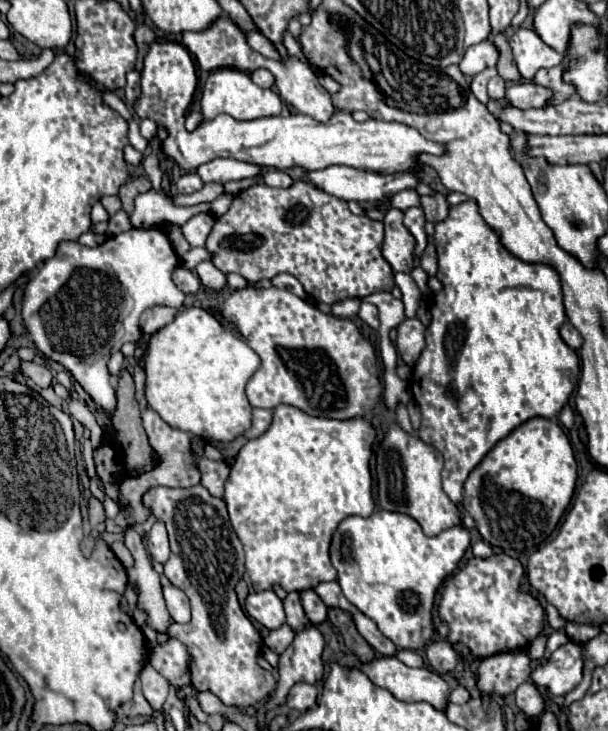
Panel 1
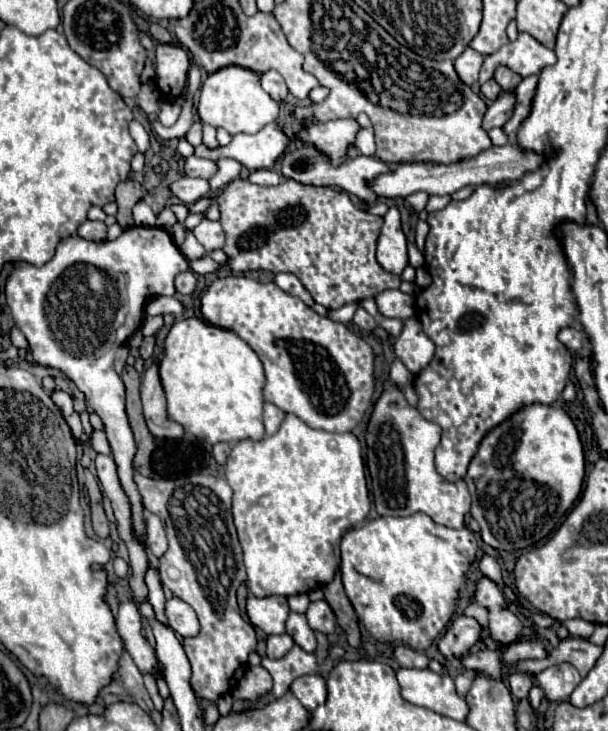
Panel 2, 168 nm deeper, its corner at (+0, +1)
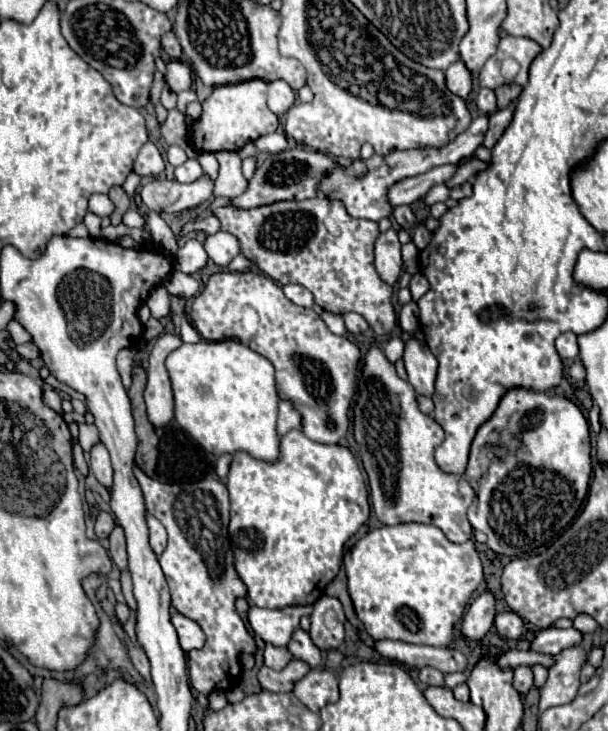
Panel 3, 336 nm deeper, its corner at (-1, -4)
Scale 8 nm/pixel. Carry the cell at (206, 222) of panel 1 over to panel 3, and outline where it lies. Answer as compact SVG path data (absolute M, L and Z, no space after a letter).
M217 231L215 235L207 235L203 247L205 247L209 259L213 259L221 267L227 267L229 261L235 255L239 255L239 241L225 231Z

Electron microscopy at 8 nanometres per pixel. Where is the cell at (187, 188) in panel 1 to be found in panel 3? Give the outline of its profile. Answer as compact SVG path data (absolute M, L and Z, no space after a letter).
M203 175L193 183L177 183L155 179L143 185L141 199L147 209L155 213L179 213L199 207L213 195L213 181Z

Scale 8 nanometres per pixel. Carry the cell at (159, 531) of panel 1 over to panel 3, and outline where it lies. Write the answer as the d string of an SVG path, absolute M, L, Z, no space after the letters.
M153 515L147 517L147 525L149 525L149 535L151 535L151 549L155 551L155 555L161 555L167 547L165 527Z

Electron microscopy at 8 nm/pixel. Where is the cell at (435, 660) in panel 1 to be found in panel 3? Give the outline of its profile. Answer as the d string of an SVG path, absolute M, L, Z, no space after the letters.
M485 591L469 605L461 623L461 635L467 641L481 641L491 629L493 617L495 617L495 599L489 591Z

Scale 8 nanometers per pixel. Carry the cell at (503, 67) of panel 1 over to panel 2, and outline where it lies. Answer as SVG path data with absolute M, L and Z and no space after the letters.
M500 66L500 68L496 70L496 74L494 74L494 80L498 82L498 86L500 86L504 92L512 92L512 90L520 84L522 78L520 78L516 72L508 70L506 66Z

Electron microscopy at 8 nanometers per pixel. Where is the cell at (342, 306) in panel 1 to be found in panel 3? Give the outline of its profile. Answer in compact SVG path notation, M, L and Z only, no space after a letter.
M325 311L321 317L323 317L325 325L327 325L335 335L347 335L347 327L345 327L345 321L343 321L343 317L341 317L341 315L327 313L327 311Z

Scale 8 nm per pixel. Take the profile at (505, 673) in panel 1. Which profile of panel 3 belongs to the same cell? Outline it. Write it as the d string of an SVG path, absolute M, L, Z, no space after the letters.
M549 627L537 633L537 637L531 643L531 651L535 653L549 653L549 655L557 655L567 647L573 647L581 641L581 633L577 629L557 629L557 627Z

